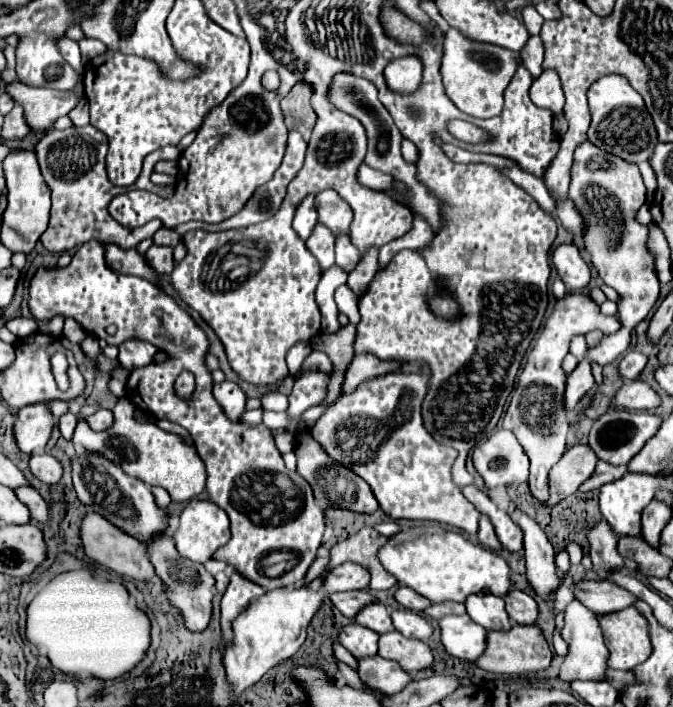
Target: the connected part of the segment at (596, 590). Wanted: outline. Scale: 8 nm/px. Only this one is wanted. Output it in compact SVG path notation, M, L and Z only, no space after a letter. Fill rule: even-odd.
M579 581L575 583L573 595L597 615L621 611L631 607L637 599L633 593L615 585L613 581Z

